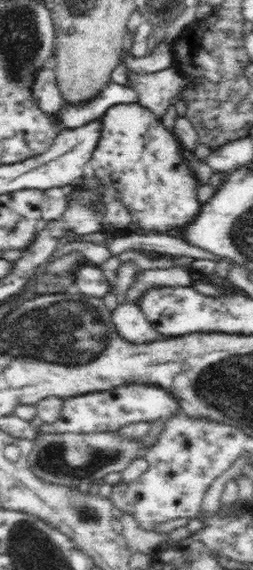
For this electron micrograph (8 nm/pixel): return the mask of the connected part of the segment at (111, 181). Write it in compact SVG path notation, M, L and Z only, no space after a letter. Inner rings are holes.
M117 104L110 108L100 118L102 123L102 136L98 140L96 150L90 158L90 168L94 170L94 177L98 178L107 191L107 198L118 202L129 212L130 222L134 230L141 232L157 232L168 234L174 232L176 236L180 230L184 230L200 212L202 203L198 201L198 188L200 182L191 168L180 155L180 143L177 137L167 131L161 121L146 107L136 104Z

